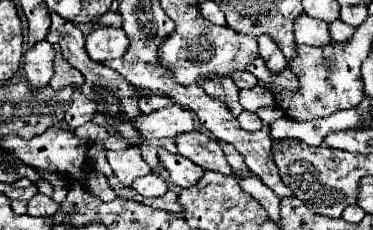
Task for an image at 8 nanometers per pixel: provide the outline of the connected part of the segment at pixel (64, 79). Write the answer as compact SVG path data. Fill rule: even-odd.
M56 46L54 76L52 76L52 80L50 80L50 86L52 86L54 90L60 90L60 88L70 86L70 84L74 84L74 86L80 88L80 86L84 84L84 76L82 76L76 68L72 68L72 66L68 64L68 60L60 54L60 46Z

